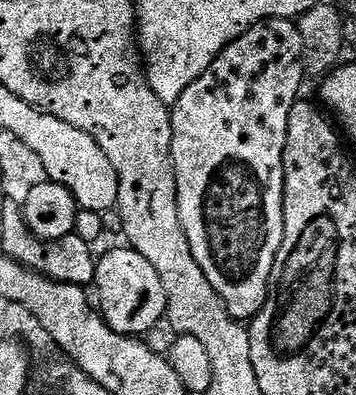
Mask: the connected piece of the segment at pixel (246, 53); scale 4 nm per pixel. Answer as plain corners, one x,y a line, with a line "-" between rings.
263,20
255,24
246,34
242,34
216,60
202,78
198,78
178,98
176,104
171,105
172,114
172,169
176,175
176,193
178,194
178,214
182,222
182,230
190,242
190,250
202,266
202,274
214,286
214,290
224,300
226,310
234,320
241,322
251,321
253,316
259,314
268,297
268,280
274,270
274,262
278,258
278,250
282,246
284,237
284,151
286,150
286,134
290,122
290,110
301,99
300,87
306,81
304,71
304,51
302,50
302,34
299,27
290,20

